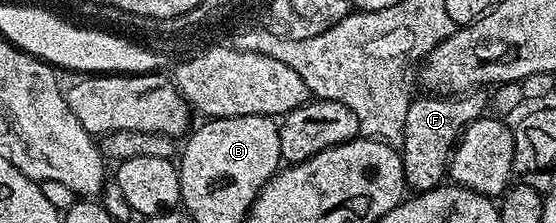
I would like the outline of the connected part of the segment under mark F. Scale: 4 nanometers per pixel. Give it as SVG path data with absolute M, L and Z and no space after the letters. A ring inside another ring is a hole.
M474 90L464 94L421 94L425 96L410 99L399 151L405 183L414 193L430 192L446 183L449 157L465 133L465 127L486 115L487 96L483 93Z

